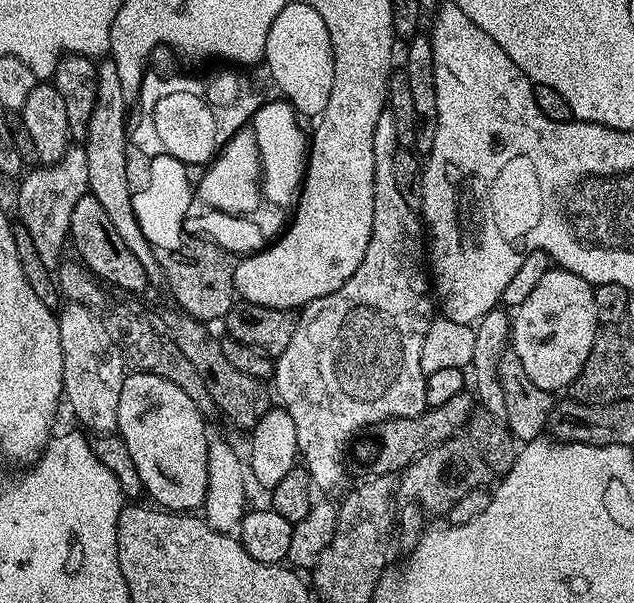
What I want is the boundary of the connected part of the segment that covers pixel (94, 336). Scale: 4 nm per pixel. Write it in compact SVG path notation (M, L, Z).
M64 304L58 310L61 351L63 352L63 397L71 413L95 435L111 435L118 430L117 403L125 376L125 358L115 340L105 331L101 319L87 307Z

